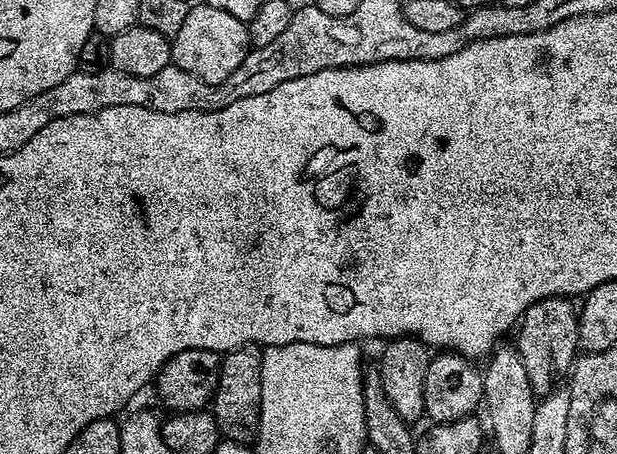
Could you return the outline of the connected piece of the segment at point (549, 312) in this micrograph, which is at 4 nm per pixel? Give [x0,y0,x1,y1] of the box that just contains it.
[514,297,580,395]

